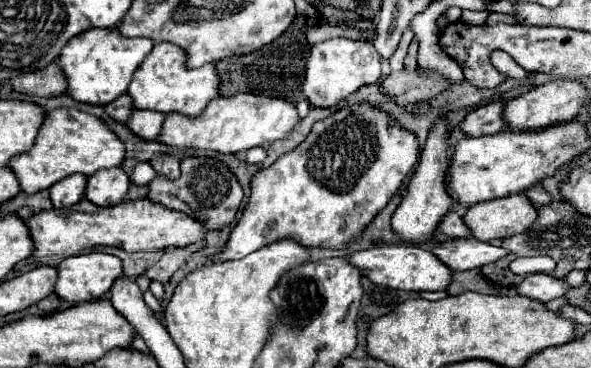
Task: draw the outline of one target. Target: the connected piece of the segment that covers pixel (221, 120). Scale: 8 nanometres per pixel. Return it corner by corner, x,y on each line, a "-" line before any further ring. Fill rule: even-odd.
238,93
234,97
216,97
198,117
184,117
180,113
168,113
158,141
170,147
182,149
212,149
218,153
242,153
252,147
264,147
266,143
288,137
298,125
300,117
292,103
278,97
262,97
252,93

